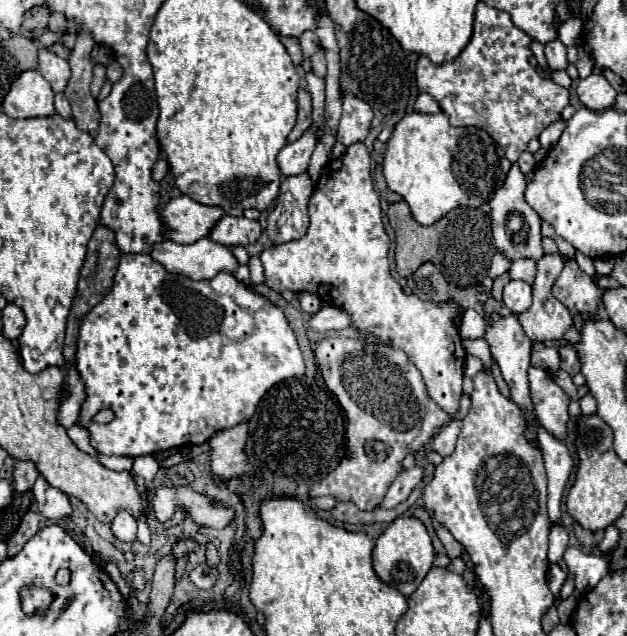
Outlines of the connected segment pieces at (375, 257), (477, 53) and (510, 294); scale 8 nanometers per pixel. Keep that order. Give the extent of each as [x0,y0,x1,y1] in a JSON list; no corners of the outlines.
[[259,142,467,416],[415,2,569,162],[503,280,531,314]]

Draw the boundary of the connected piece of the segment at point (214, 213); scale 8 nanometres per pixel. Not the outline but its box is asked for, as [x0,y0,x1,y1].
[161,196,225,244]

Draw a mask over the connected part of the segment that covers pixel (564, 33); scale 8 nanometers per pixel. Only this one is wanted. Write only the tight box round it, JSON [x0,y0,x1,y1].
[559,16,583,46]

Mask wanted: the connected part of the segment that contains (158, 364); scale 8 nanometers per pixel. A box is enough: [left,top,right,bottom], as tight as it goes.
[77,254,305,458]

